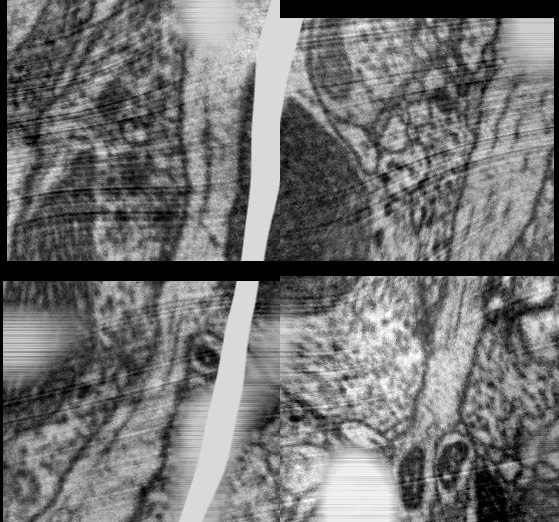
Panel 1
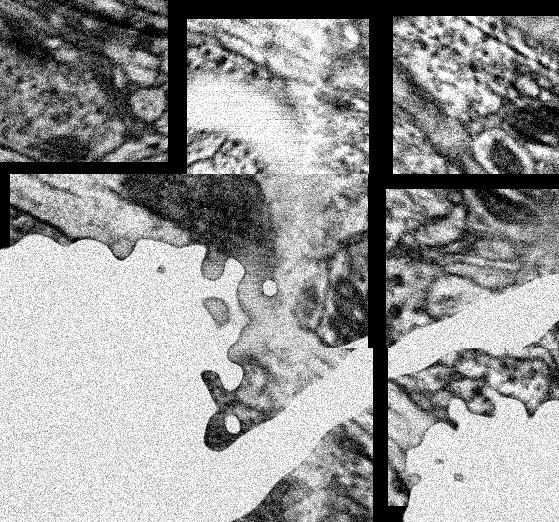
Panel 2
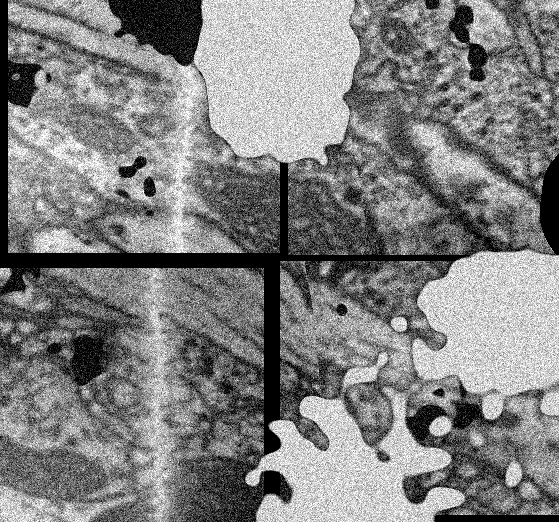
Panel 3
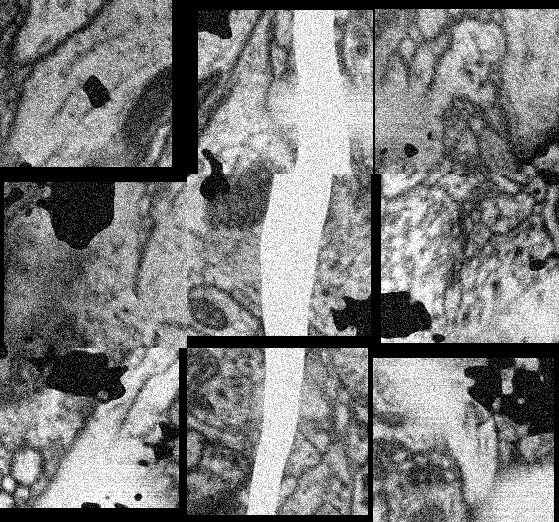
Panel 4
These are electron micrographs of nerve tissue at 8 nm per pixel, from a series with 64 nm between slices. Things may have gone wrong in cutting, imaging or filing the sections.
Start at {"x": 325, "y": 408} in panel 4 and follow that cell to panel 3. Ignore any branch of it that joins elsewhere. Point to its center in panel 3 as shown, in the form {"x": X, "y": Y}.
{"x": 485, "y": 27}

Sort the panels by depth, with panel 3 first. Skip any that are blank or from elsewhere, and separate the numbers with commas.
3, 1, 2, 4

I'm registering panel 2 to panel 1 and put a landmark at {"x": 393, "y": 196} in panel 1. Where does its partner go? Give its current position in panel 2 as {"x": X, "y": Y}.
{"x": 213, "y": 150}

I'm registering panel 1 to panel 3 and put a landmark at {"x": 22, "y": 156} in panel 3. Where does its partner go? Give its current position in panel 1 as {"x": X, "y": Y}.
{"x": 66, "y": 48}

